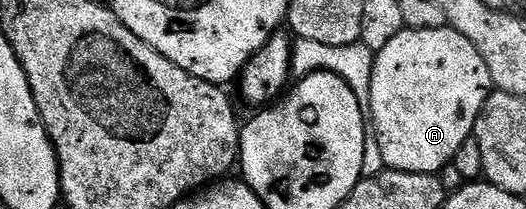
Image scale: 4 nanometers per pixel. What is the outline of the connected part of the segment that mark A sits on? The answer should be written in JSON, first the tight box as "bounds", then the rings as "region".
{"bounds":[368,26,491,173],"region":[[[447,26],[419,32],[415,28],[406,28],[396,34],[396,38],[374,57],[368,109],[372,117],[372,134],[380,142],[380,154],[384,154],[386,168],[396,172],[441,173],[441,168],[453,161],[456,150],[473,137],[474,124],[491,91],[484,58],[480,58],[476,46],[455,28]]]}

